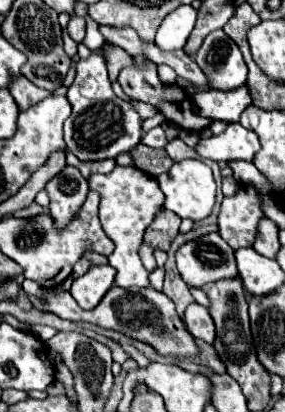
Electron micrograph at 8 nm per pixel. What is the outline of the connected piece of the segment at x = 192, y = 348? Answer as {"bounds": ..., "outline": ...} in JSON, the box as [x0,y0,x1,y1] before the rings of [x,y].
{"bounds":[31,285,201,357],"outline":[[[113,285],[107,291],[107,295],[103,297],[103,301],[91,311],[79,309],[79,305],[71,297],[71,293],[61,287],[57,287],[57,295],[53,295],[51,291],[45,291],[45,303],[39,303],[35,297],[31,297],[31,303],[37,309],[51,311],[51,313],[59,315],[61,319],[87,321],[87,323],[99,325],[103,329],[119,331],[131,339],[151,345],[159,355],[165,355],[165,357],[197,357],[201,353],[201,349],[195,343],[195,337],[189,333],[187,325],[179,319],[173,301],[167,295],[163,295],[161,291],[155,291],[153,287],[121,289],[119,285]]]}

